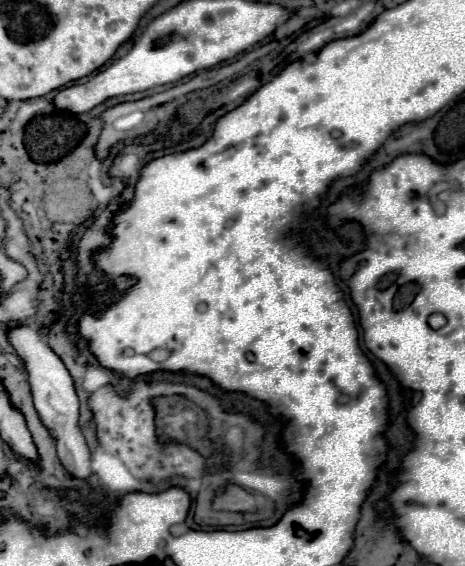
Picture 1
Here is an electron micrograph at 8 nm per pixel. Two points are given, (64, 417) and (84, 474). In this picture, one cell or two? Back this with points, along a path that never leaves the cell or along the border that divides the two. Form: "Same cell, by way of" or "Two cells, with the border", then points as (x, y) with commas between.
Same cell, by way of (75, 444)

